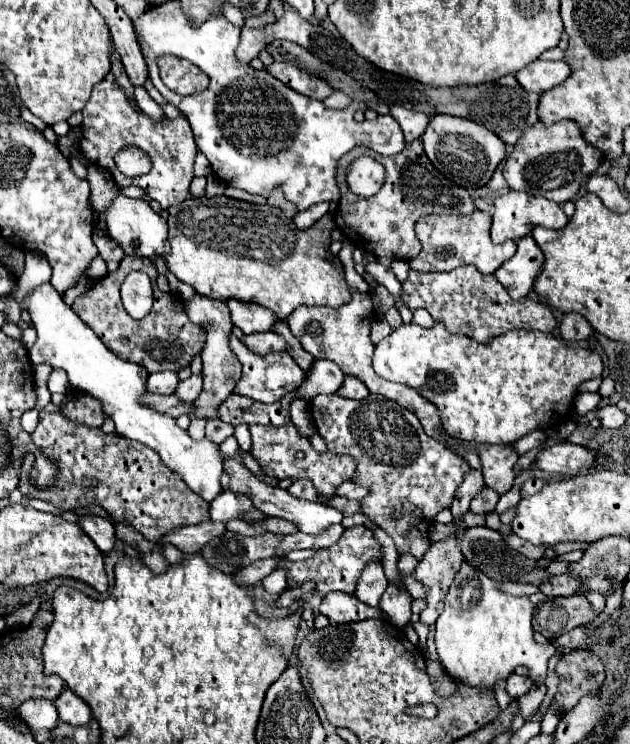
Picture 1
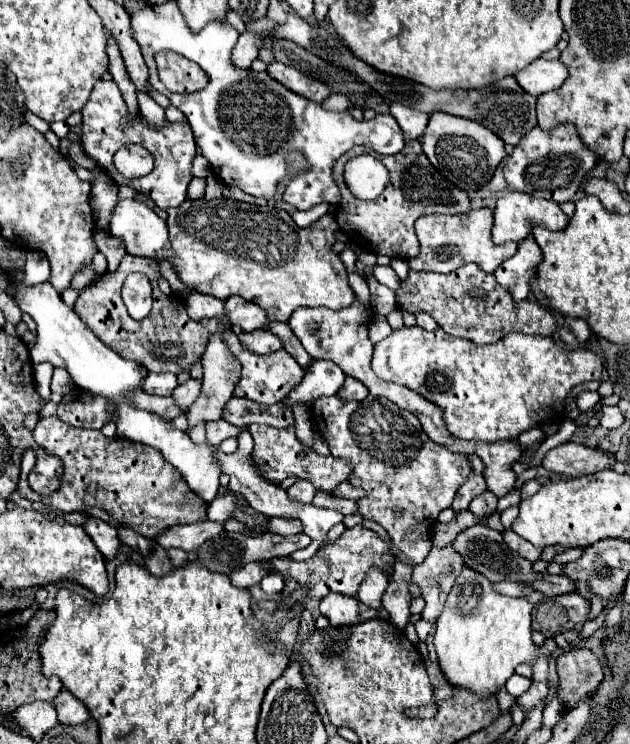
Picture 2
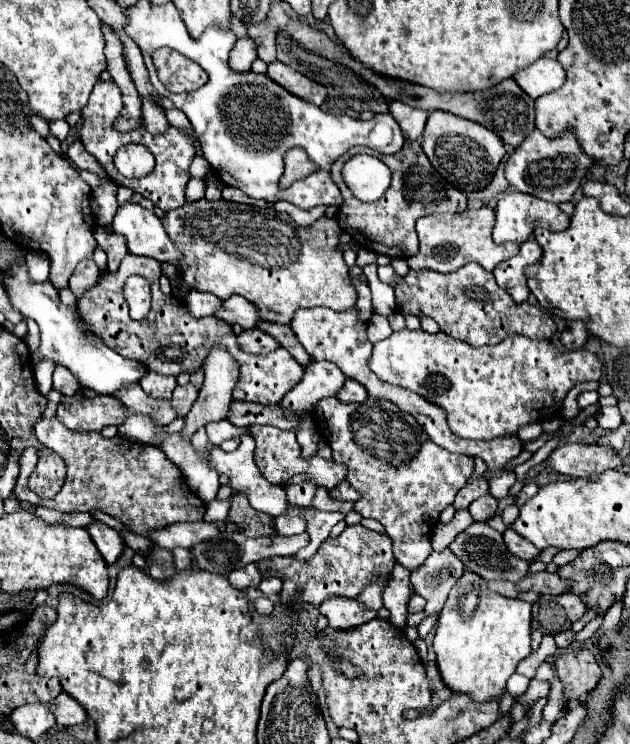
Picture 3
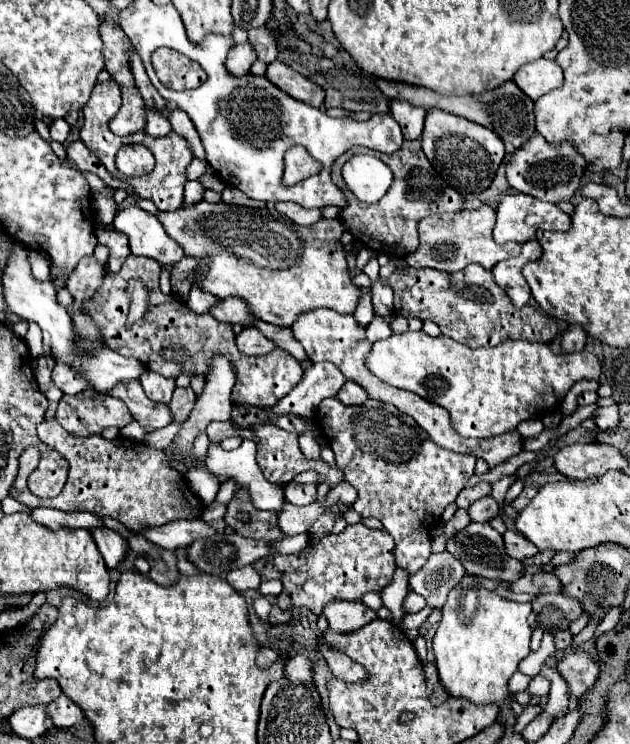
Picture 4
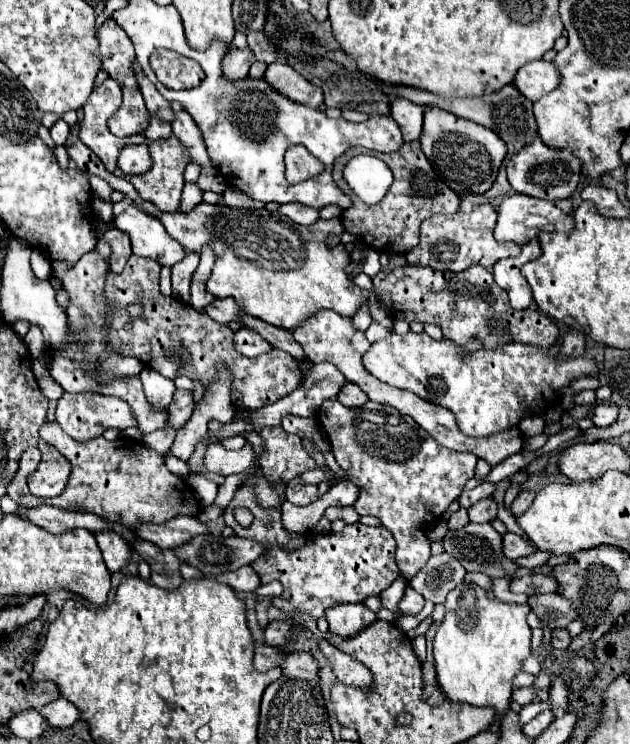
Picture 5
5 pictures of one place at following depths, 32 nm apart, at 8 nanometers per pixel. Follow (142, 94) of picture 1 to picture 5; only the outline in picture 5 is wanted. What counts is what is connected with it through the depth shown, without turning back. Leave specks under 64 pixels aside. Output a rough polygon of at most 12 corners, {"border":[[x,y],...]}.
{"border":[[152,114],[144,134],[148,140],[168,138],[170,122]]}

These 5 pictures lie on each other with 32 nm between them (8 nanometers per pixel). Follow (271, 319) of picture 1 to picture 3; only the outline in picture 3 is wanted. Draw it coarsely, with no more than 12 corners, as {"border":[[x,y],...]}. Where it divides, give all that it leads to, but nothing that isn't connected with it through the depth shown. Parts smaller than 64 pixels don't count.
{"border":[[242,296],[224,300],[216,316],[252,330],[264,322],[260,310]]}

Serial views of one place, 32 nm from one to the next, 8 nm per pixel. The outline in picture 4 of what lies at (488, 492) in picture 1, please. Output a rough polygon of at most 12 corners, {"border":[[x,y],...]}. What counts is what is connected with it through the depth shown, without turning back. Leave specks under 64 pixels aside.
{"border":[[492,496],[476,500],[468,514],[472,522],[488,522],[498,514]]}

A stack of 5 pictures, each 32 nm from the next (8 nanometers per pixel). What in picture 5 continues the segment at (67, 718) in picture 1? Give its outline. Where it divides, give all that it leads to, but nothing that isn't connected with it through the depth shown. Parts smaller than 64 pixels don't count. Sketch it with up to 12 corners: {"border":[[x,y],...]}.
{"border":[[64,696],[40,712],[54,728],[80,720],[78,708]]}

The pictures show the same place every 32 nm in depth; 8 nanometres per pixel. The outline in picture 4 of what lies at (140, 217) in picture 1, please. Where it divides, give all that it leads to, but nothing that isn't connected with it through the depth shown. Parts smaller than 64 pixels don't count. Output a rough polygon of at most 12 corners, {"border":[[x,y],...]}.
{"border":[[136,204],[112,226],[136,256],[168,266],[184,256],[160,220]]}

